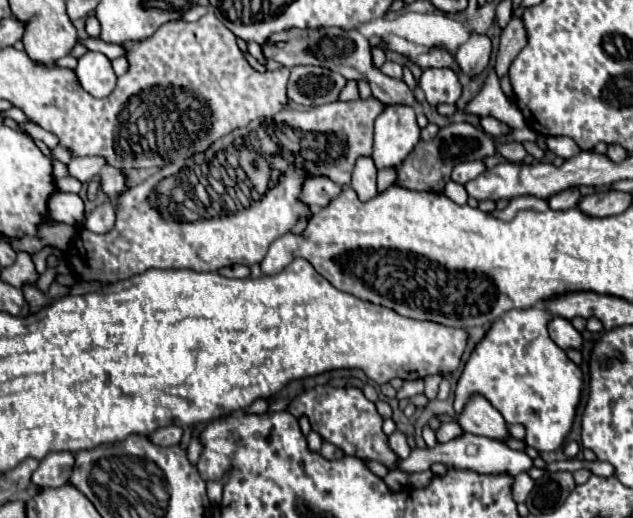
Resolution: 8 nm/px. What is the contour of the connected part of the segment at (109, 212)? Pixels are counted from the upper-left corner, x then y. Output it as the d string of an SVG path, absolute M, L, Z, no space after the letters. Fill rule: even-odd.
M105 202L103 206L95 208L85 222L85 228L95 234L107 234L115 226L115 208L111 202Z

